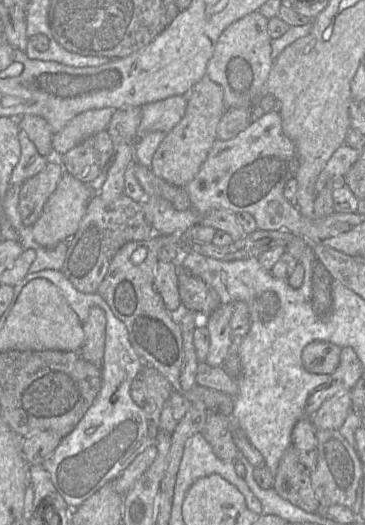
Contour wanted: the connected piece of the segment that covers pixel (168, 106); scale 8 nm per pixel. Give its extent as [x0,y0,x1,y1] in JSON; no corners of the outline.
[134,95,187,169]

